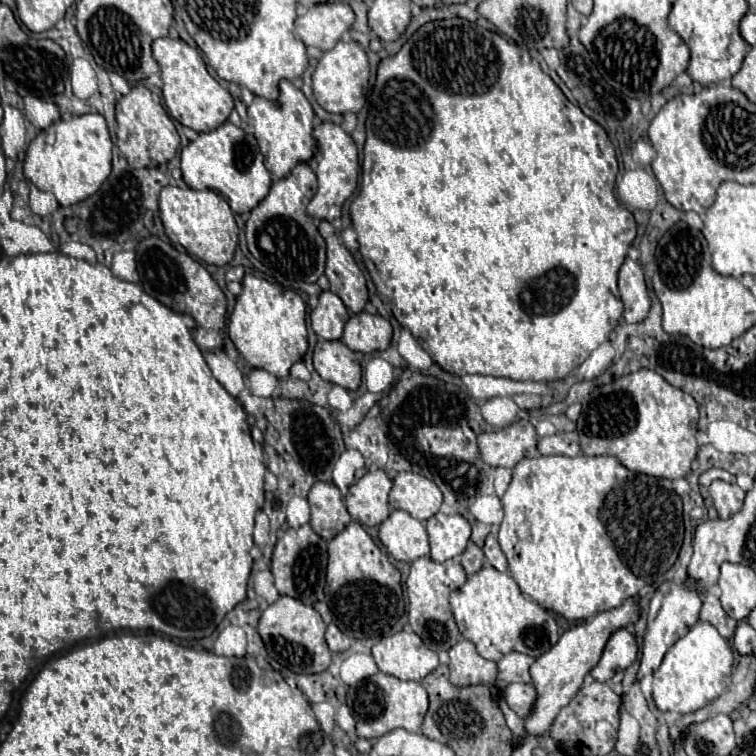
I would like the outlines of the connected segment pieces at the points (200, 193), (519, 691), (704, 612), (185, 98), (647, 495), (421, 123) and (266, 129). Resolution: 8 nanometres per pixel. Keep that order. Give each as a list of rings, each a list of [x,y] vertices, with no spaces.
[[[166,186],[160,192],[160,220],[166,228],[166,236],[174,244],[182,244],[193,259],[205,264],[226,266],[234,258],[239,229],[228,202],[218,196],[218,192]]]
[[[506,684],[504,686],[504,700],[520,718],[526,718],[534,706],[536,690],[532,684]]]
[[[704,594],[704,606],[700,610],[700,620],[712,624],[724,638],[732,638],[734,628],[736,628],[736,620],[724,612],[718,596],[712,596],[712,594]]]
[[[158,38],[152,42],[152,54],[160,66],[162,74],[162,96],[168,108],[168,114],[178,120],[182,126],[188,126],[196,132],[212,132],[222,122],[228,120],[234,100],[226,88],[222,88],[206,70],[206,64],[200,52],[188,46],[184,40]]]
[[[578,454],[574,458],[570,458],[570,456],[522,458],[511,470],[512,482],[508,484],[508,490],[502,496],[504,520],[500,524],[500,532],[494,536],[498,538],[500,550],[508,558],[510,576],[516,580],[516,584],[520,586],[520,590],[524,594],[528,594],[542,608],[552,610],[552,612],[564,616],[566,620],[586,620],[592,614],[618,608],[624,600],[628,600],[632,596],[638,596],[638,592],[644,586],[654,584],[676,562],[676,556],[678,556],[678,550],[680,550],[682,538],[684,538],[684,522],[682,522],[682,500],[680,500],[678,494],[674,494],[674,488],[672,488],[672,482],[670,480],[630,472],[614,456],[586,456],[586,454]]]
[[[464,18],[436,20],[418,28],[394,56],[384,58],[378,64],[366,118],[360,192],[350,204],[350,218],[358,234],[360,254],[364,256],[366,268],[374,264],[376,278],[386,276],[394,302],[402,306],[392,308],[394,318],[412,332],[434,362],[456,376],[484,374],[512,380],[552,382],[572,374],[594,348],[606,342],[622,316],[616,276],[636,236],[636,222],[612,192],[616,174],[616,150],[604,128],[582,114],[576,104],[566,100],[562,90],[542,72],[538,60],[534,60],[528,50],[522,50],[496,32]]]
[[[280,80],[280,96],[276,102],[256,96],[248,106],[248,122],[254,126],[254,136],[258,140],[260,152],[264,154],[264,164],[274,178],[288,176],[296,164],[308,162],[314,156],[314,110],[302,90],[298,90],[290,80]]]

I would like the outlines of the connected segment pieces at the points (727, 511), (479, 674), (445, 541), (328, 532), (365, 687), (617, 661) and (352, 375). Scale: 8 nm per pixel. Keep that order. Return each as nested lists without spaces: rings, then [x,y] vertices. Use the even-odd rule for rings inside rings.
[[[714,480],[710,484],[710,496],[712,496],[714,508],[722,520],[726,520],[734,512],[738,512],[744,502],[744,490],[738,484],[728,484],[724,480]]]
[[[460,640],[450,648],[450,682],[456,686],[486,684],[500,686],[498,666],[492,660],[482,658],[470,640]]]
[[[438,512],[426,520],[426,530],[430,536],[430,558],[434,562],[460,556],[470,540],[470,522],[460,514],[446,516]]]
[[[316,482],[308,492],[308,504],[312,510],[310,526],[326,540],[332,540],[350,524],[342,494],[330,482]]]
[[[376,672],[374,676],[362,680],[356,686],[356,696],[352,700],[356,736],[368,738],[368,740],[378,740],[380,736],[384,736],[394,728],[420,732],[426,710],[428,710],[428,694],[420,682],[404,682],[384,672]]]
[[[620,628],[608,638],[602,658],[590,674],[598,682],[608,682],[618,670],[626,670],[636,660],[636,656],[638,656],[638,644],[634,632]]]
[[[322,340],[314,348],[314,368],[322,376],[322,380],[338,384],[346,390],[358,390],[362,378],[362,366],[358,356],[340,340]]]

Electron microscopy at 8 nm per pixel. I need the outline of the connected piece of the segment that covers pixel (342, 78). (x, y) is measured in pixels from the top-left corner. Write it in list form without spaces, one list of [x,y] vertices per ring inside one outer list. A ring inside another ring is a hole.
[[[338,42],[332,50],[324,52],[322,58],[316,64],[316,70],[312,74],[312,90],[318,100],[318,104],[326,112],[334,114],[344,114],[344,112],[360,112],[360,108],[366,102],[364,88],[368,86],[370,78],[370,68],[368,68],[368,58],[366,52],[358,42]]]

